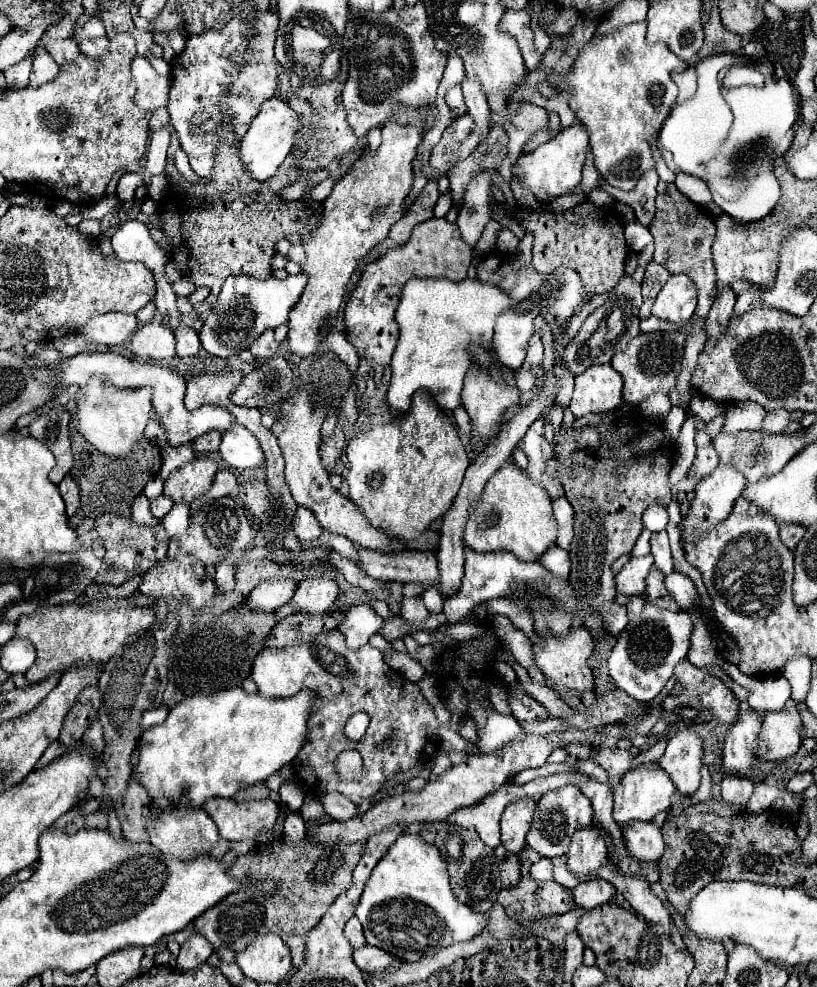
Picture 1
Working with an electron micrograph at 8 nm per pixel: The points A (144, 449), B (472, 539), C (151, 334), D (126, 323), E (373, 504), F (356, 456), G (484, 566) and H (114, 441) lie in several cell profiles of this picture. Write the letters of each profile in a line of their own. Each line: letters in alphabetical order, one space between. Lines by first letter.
A
B
C
D
E F
G
H

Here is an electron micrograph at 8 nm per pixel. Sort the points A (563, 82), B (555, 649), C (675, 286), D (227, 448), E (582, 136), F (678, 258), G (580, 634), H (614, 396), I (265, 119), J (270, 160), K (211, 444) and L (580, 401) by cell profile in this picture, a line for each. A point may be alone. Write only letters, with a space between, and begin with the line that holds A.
A
B G
C
D
E
F
H L
I J
K

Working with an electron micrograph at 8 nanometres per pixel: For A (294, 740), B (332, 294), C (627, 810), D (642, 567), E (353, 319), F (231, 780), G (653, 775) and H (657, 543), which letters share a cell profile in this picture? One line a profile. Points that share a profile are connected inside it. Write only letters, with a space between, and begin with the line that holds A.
A F
B
C G
D
E
H

